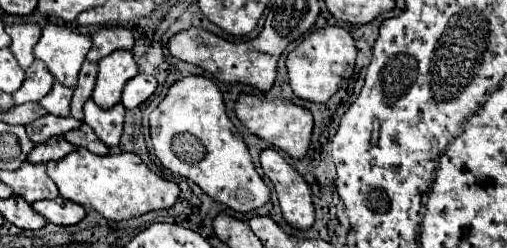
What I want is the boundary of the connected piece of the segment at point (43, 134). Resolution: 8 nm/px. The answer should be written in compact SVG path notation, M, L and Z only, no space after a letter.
M46 114L30 124L26 124L26 132L28 132L28 138L34 142L34 144L40 144L52 136L60 136L60 134L66 134L68 130L74 130L78 128L82 122L80 120L74 120L72 116L66 116L66 118L60 118L60 116L54 116L54 114Z

